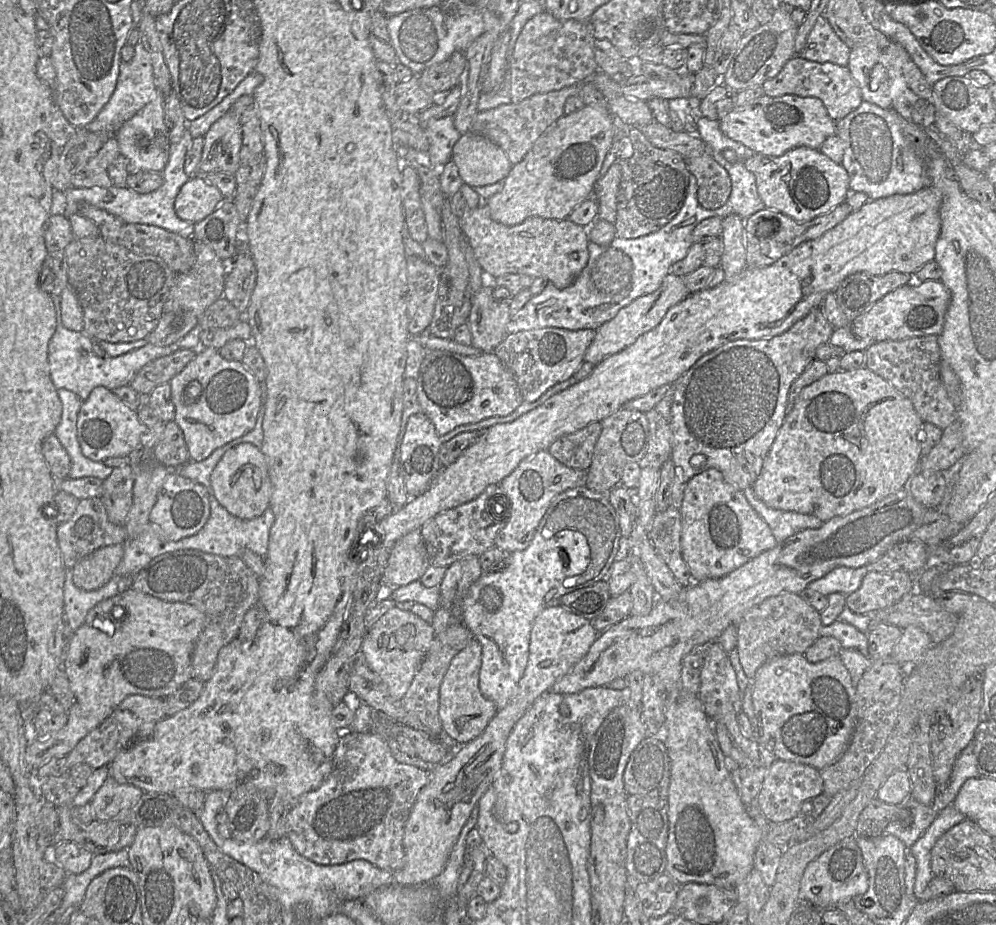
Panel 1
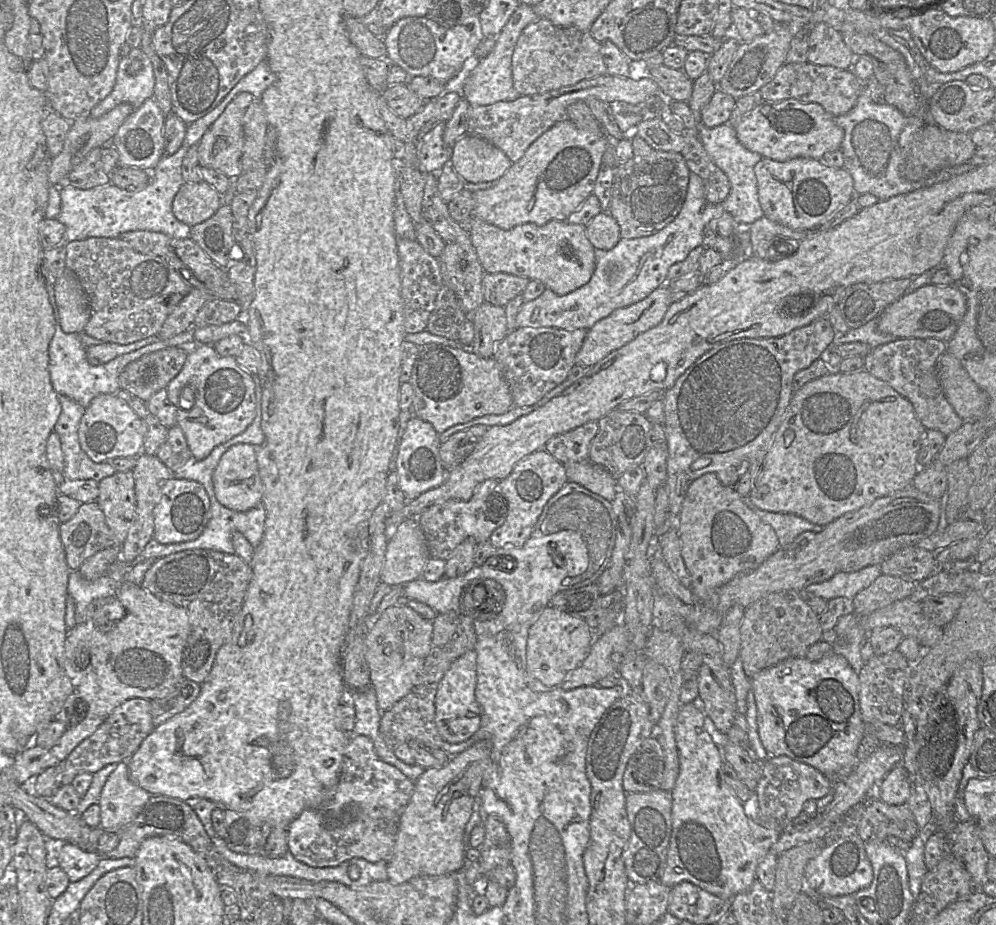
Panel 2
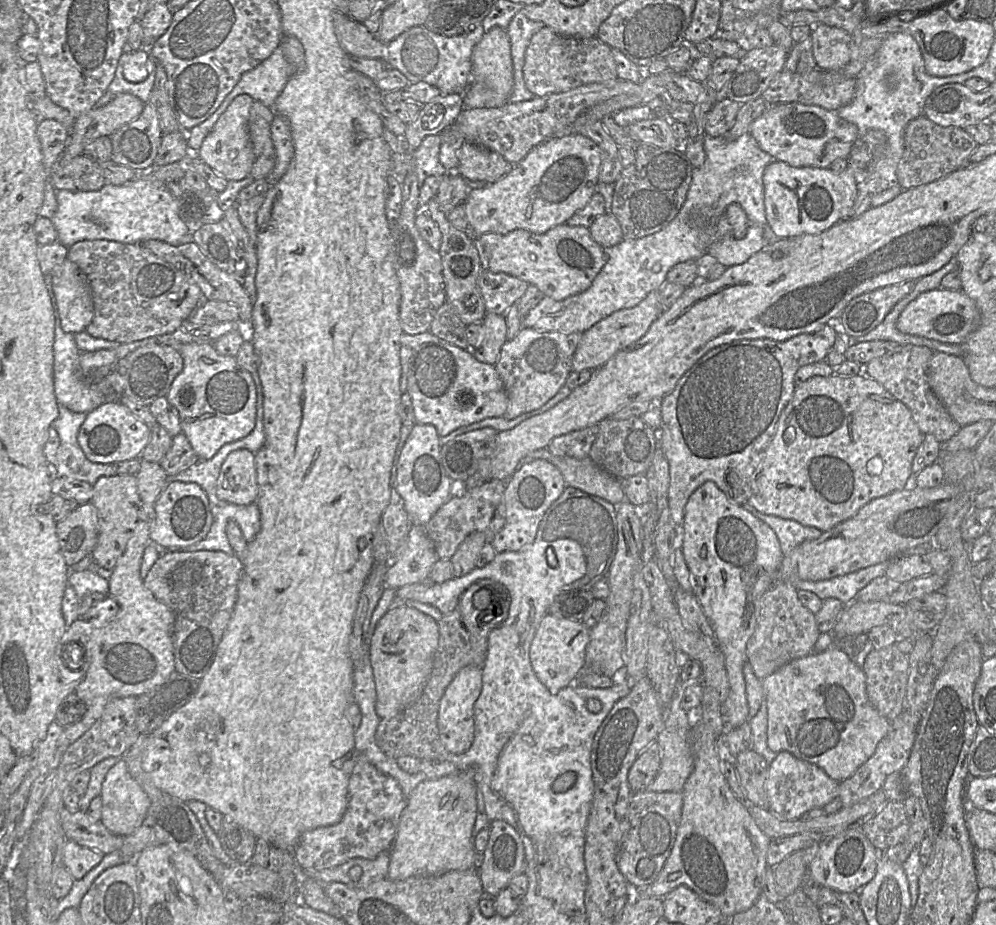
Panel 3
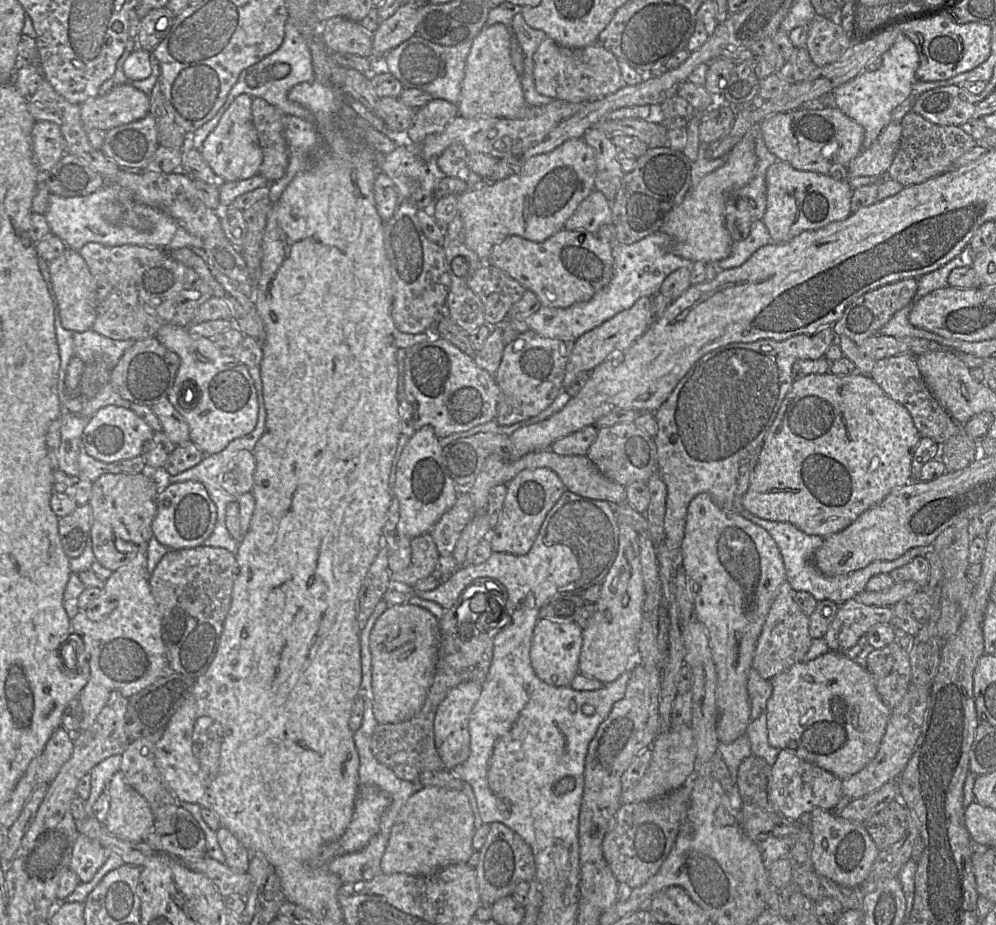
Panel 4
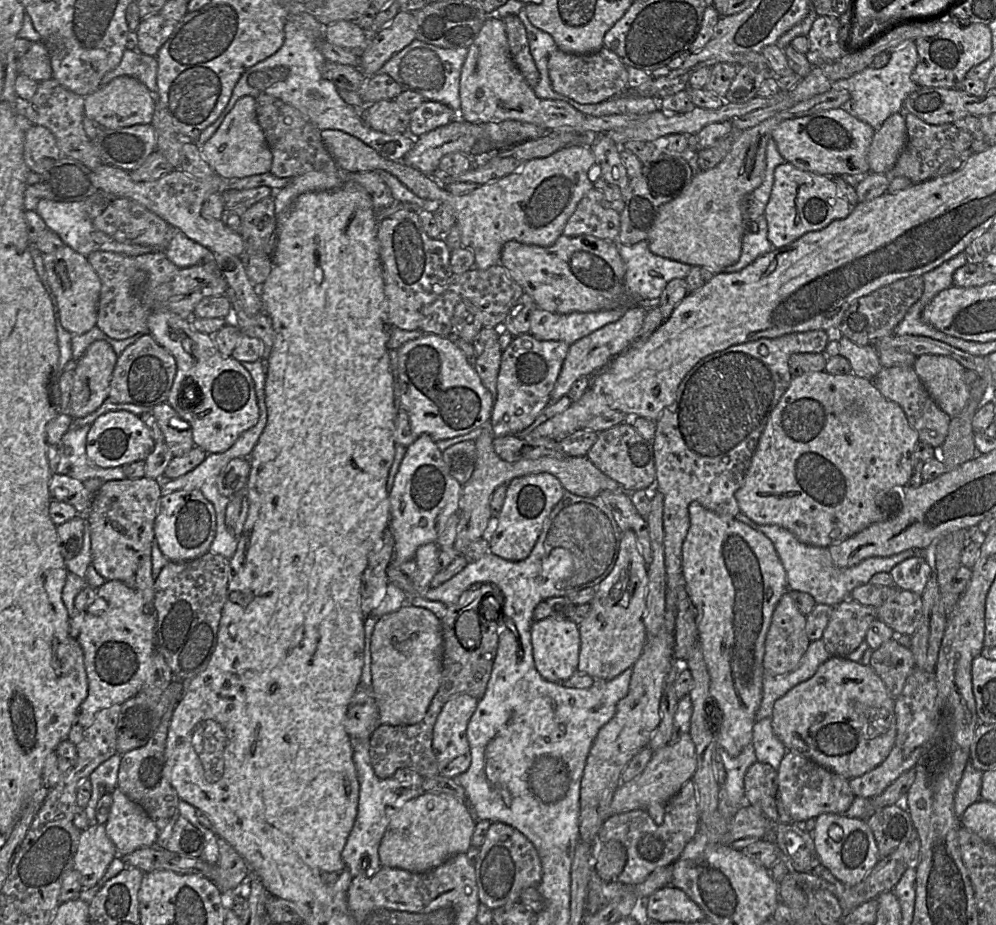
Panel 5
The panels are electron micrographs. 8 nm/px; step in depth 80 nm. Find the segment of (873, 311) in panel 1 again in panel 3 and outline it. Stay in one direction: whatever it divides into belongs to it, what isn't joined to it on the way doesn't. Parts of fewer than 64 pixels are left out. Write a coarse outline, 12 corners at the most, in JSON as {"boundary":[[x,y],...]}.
{"boundary":[[961,290],[925,291],[901,312],[904,333],[962,344],[980,312]]}

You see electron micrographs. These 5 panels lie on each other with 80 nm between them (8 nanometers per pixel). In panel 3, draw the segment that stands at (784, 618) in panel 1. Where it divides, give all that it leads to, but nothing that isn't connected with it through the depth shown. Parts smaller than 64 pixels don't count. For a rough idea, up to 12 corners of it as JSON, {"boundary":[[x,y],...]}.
{"boundary":[[792,583],[755,603],[746,661],[760,680],[811,652],[814,615]]}

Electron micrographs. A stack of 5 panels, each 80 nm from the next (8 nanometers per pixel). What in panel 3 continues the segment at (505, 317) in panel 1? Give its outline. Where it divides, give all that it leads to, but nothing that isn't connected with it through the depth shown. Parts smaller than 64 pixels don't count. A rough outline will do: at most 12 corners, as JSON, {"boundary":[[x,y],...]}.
{"boundary":[[486,313],[474,357],[496,365],[507,341],[505,315]]}

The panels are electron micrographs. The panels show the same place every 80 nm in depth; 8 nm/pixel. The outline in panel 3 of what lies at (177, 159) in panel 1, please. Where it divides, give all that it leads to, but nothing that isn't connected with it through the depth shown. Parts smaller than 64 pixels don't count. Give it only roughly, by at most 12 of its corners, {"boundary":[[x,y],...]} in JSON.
{"boundary":[[186,161],[57,190],[58,241],[181,244]]}

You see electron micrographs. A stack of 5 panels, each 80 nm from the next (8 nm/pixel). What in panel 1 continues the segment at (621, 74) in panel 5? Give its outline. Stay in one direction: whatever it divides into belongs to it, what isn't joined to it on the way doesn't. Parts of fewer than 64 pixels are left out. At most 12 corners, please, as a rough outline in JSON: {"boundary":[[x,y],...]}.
{"boundary":[[545,10],[518,35],[511,101],[599,70],[587,22]]}

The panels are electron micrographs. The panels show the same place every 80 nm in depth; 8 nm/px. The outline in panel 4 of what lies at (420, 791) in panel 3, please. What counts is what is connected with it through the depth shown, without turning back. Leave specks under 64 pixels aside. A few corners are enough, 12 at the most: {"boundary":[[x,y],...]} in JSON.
{"boundary":[[459,790],[409,797],[381,859],[385,874],[431,875],[472,853]]}

